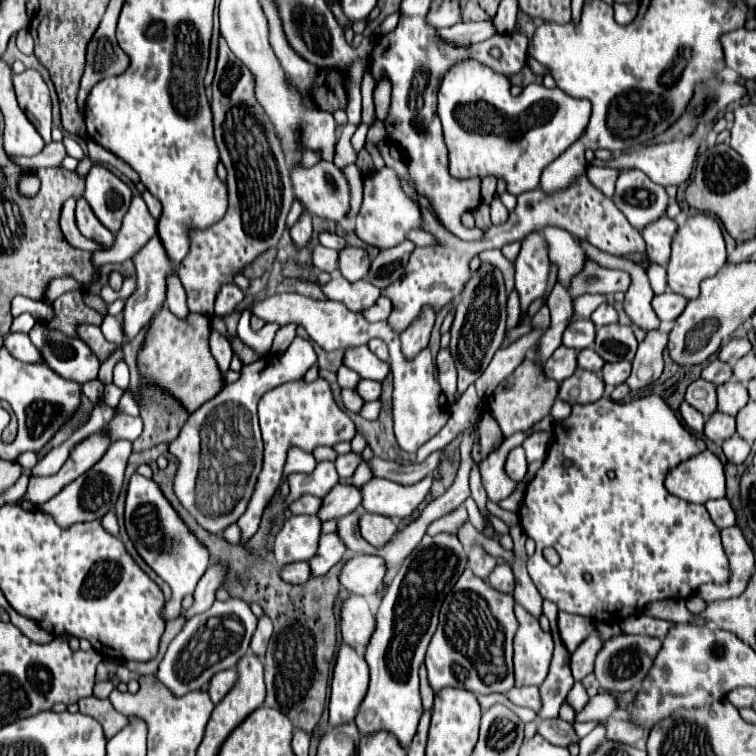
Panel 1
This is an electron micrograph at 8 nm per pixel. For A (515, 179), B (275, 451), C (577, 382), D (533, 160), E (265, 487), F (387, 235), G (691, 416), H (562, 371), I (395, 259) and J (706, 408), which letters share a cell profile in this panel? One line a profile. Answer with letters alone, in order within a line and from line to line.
A D
B E
C
F
G
H
I
J

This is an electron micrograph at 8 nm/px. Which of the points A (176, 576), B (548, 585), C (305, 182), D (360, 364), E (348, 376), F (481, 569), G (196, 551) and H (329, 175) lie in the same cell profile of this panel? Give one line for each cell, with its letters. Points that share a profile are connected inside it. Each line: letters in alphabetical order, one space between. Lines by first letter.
A G
B
C H
D
E
F

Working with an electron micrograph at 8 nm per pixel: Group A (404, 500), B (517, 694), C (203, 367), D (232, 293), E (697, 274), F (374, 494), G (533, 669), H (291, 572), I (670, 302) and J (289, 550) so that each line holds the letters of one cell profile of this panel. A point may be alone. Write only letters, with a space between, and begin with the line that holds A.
A F
B
C
D
E
G
H
I
J

